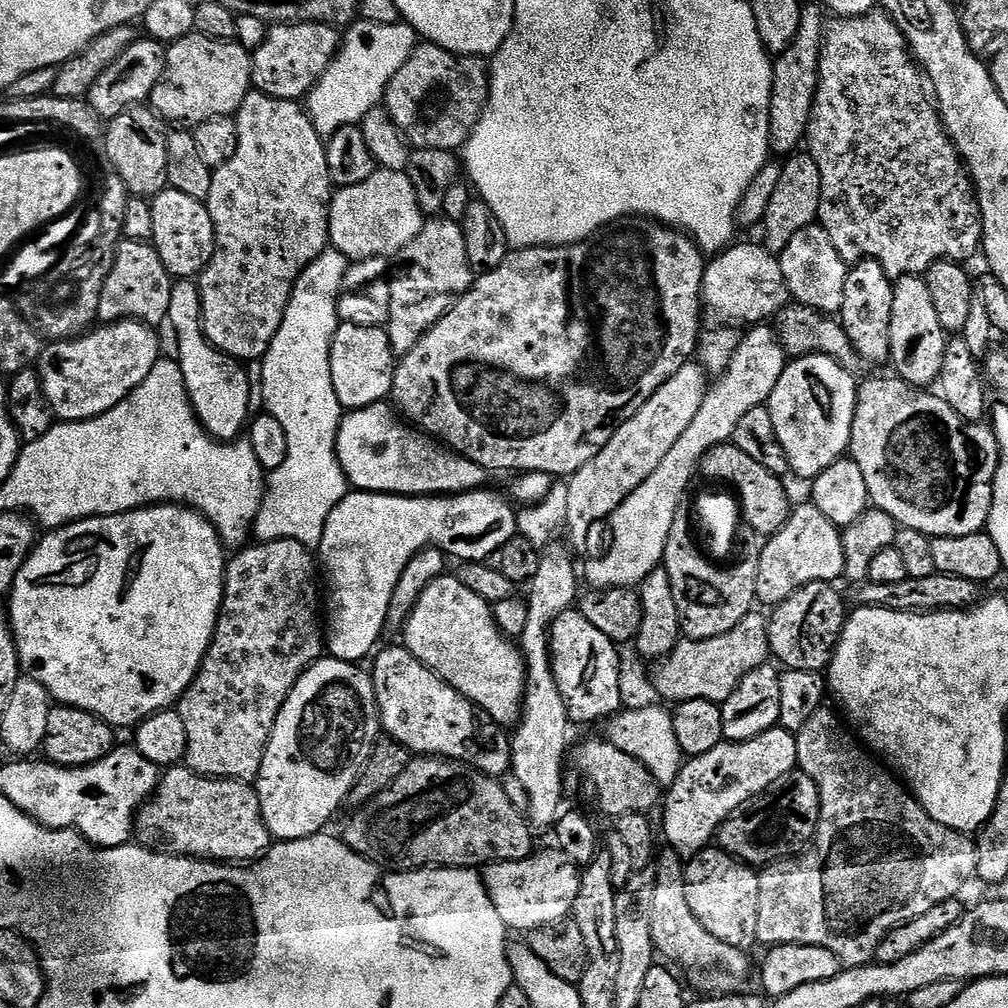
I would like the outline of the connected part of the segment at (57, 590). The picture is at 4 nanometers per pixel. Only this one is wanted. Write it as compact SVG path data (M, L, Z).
M169 502L135 508L132 512L119 512L113 516L91 516L85 520L75 520L72 524L65 524L63 528L49 531L45 536L48 537L45 540L43 537L37 543L28 555L28 561L18 570L10 593L10 619L12 632L16 635L21 669L42 682L57 705L68 704L72 708L92 712L116 730L128 727L131 729L146 717L171 709L196 677L196 671L204 661L204 655L212 641L216 620L220 617L224 597L226 548L216 533L216 527L196 509Z

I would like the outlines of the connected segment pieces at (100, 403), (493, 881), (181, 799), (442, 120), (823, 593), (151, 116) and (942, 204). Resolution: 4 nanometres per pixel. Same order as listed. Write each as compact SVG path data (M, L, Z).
M115 320L112 324L97 326L83 336L73 340L54 340L45 343L40 353L38 371L42 378L42 388L46 394L46 402L50 402L52 415L57 421L93 420L95 416L114 410L131 392L154 370L154 366L162 359L160 340L156 337L157 329L151 324L143 324L140 320Z
M551 846L545 852L533 851L518 862L495 861L483 869L482 879L505 929L527 934L543 924L557 924L571 913L574 898L578 898L580 874L574 861L560 848Z
M173 766L161 775L160 785L136 813L134 836L141 845L173 856L190 856L213 862L256 862L273 847L274 837L262 818L260 795L251 783L199 776L187 766Z
M427 42L417 46L406 66L390 78L382 104L413 149L463 149L488 105L490 68L481 57L460 56Z
M810 582L771 609L768 616L768 647L771 655L785 669L823 673L831 664L848 617L848 610L845 610L844 602L835 588L829 582Z
M151 106L127 108L122 114L107 121L102 132L104 152L112 163L111 171L126 182L132 196L151 198L168 187L166 174L166 142L169 125Z
M873 10L865 16L836 18L827 25L806 152L818 162L818 174L822 174L818 223L830 234L834 250L845 264L876 260L895 282L901 276L923 276L939 260L964 262L967 256L977 255L982 233L972 181L944 131L937 105L926 91L925 77L908 51L904 35L887 12Z

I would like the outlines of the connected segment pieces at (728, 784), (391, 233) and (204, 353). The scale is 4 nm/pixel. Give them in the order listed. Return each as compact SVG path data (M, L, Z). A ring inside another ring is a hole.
M779 726L753 740L741 744L721 742L714 750L691 757L662 800L667 847L677 852L681 860L691 860L717 839L721 824L734 810L796 767L796 737Z
M377 170L373 176L366 178L366 182L358 182L358 186L346 186L333 195L328 219L328 238L331 247L338 249L350 262L375 256L392 258L410 242L414 242L414 238L418 238L425 223L426 217L418 204L416 187L412 184L412 179L408 177L407 172Z
M195 279L176 280L173 283L168 320L176 331L177 342L180 343L178 363L192 409L196 411L200 423L207 428L209 436L221 442L235 441L239 437L236 435L245 431L250 420L248 407L251 382L248 379L248 369L241 361L233 360L225 352L215 348L204 333L202 302Z

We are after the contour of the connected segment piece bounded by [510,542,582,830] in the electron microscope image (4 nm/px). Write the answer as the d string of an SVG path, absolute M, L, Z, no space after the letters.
M552 542L540 553L538 562L538 574L529 580L526 585L526 630L518 637L520 655L524 657L524 707L522 715L515 725L516 733L512 736L512 748L510 747L510 772L516 775L522 782L529 798L529 808L526 811L526 819L533 829L551 829L557 822L557 817L562 812L560 803L564 800L564 755L569 755L568 731L574 728L566 714L566 702L562 702L562 694L558 691L558 682L554 682L554 670L552 669L552 623L556 616L571 609L577 603L578 593L582 584L578 579L578 568L572 565L572 558L568 554L569 549Z

